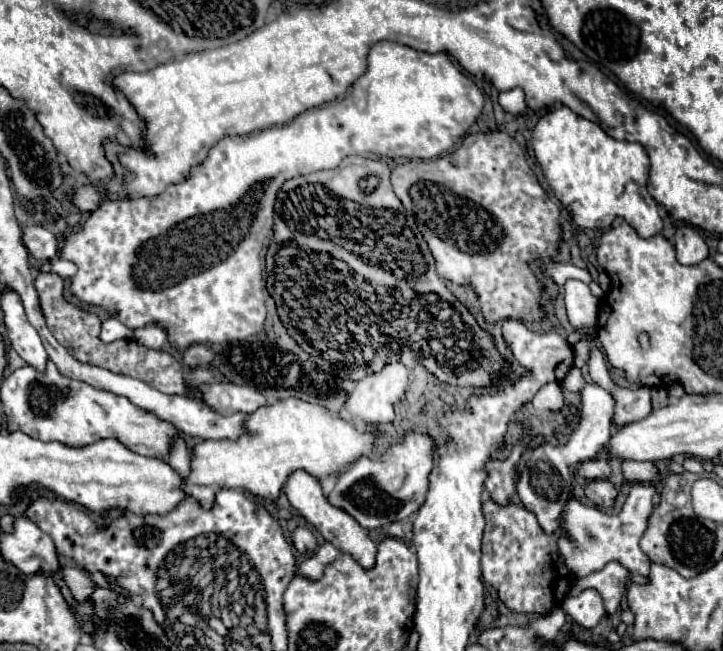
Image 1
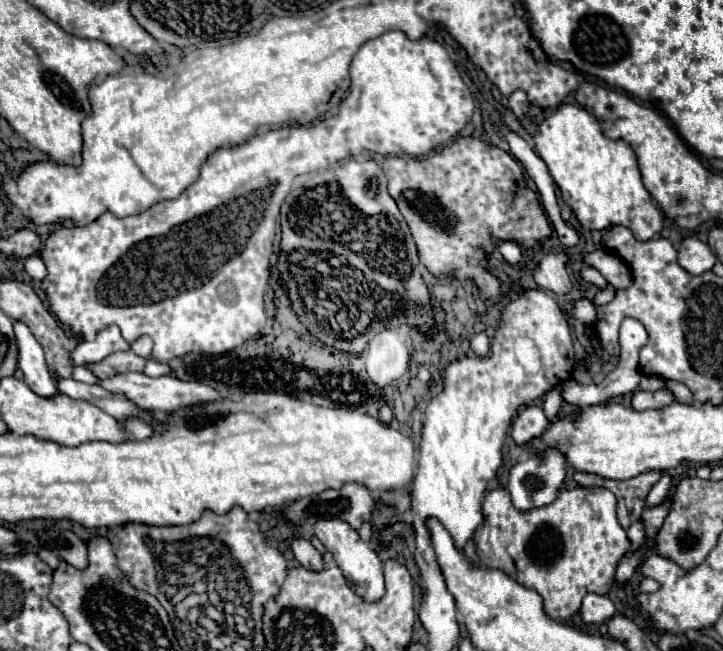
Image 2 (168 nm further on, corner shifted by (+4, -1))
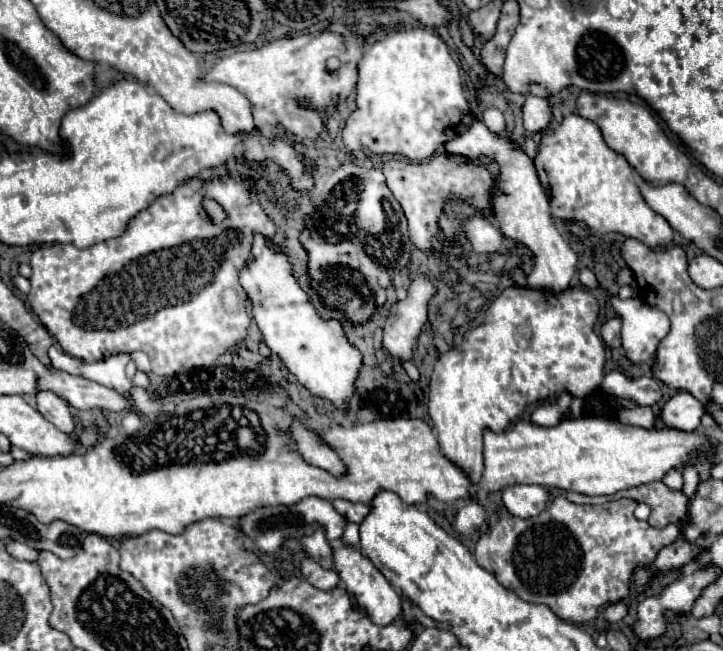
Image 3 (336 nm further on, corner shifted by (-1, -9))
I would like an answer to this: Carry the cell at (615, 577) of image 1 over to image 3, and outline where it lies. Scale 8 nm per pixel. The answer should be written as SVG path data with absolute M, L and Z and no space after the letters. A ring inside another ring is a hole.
M685 465L683 469L681 469L681 473L683 473L683 479L685 479L685 485L683 485L683 491L685 491L685 495L687 497L693 497L693 493L695 493L695 489L697 489L697 485L699 485L699 473L697 473L697 469L695 469L695 465Z

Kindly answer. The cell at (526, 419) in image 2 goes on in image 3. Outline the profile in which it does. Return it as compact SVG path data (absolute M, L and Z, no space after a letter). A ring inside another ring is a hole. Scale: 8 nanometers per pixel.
M563 391L553 403L547 403L547 405L539 405L533 415L531 415L531 421L537 423L537 425L543 425L543 427L553 427L557 425L561 419L567 417L569 413L569 407L571 407L571 401L573 401L573 395Z

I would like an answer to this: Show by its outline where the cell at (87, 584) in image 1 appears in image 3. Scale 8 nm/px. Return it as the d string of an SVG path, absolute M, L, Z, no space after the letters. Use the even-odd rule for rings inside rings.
M9 541L5 543L7 545L7 551L15 557L15 559L27 559L27 561L35 561L37 559L37 551L27 547L25 543L19 543L19 541Z

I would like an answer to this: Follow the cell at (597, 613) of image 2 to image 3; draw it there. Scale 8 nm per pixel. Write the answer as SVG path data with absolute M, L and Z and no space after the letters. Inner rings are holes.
M613 603L613 605L609 605L607 609L605 609L605 619L609 621L609 623L617 623L617 621L621 621L625 615L627 615L627 611L629 611L629 605L627 603Z

